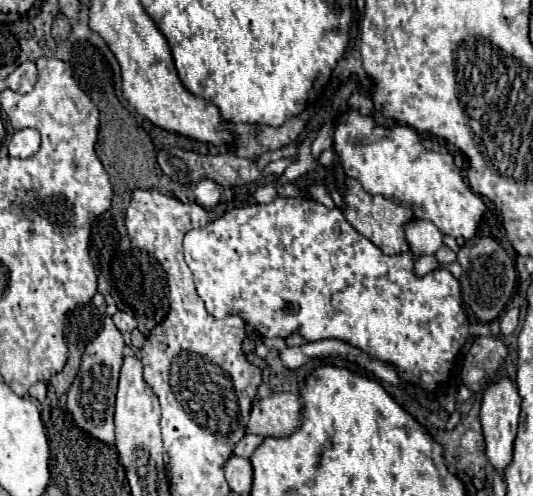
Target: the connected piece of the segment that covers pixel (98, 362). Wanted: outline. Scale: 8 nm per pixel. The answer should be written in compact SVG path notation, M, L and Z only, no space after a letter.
M105 317L101 333L89 343L89 347L83 353L81 369L77 373L77 379L73 381L69 393L67 393L67 409L79 429L89 433L101 443L113 445L115 443L115 431L113 431L113 407L115 407L115 391L117 391L117 379L119 369L123 363L123 335L113 325L111 317Z

